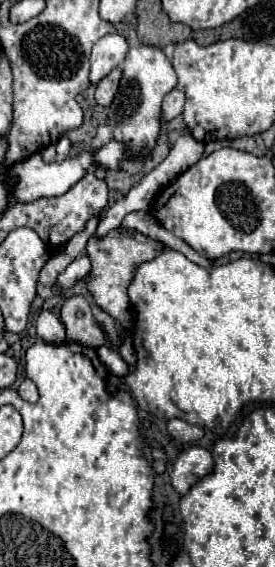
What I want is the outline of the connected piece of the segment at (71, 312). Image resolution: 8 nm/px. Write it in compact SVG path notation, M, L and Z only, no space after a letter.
M82 296L66 298L60 318L64 326L68 326L68 342L80 342L90 348L100 348L104 344L104 334L90 312L90 304Z

